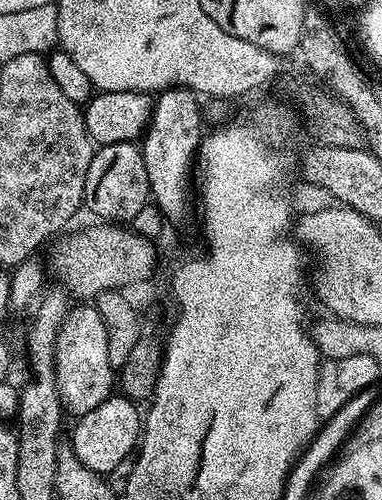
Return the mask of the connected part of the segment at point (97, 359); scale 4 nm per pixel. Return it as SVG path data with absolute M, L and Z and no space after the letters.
M76 303L69 308L56 340L56 382L65 414L72 416L73 413L73 418L76 419L94 411L98 403L113 396L114 371L110 367L110 351L106 347L106 323L102 323L102 315L98 315L95 304Z

